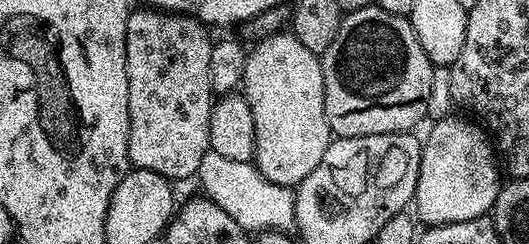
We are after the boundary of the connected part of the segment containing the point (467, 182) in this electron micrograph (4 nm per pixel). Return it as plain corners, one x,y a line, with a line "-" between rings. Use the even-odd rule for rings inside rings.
450,114
436,121
422,141
413,208
417,218
428,227
477,220
496,207
501,189
496,147
480,123
462,117

